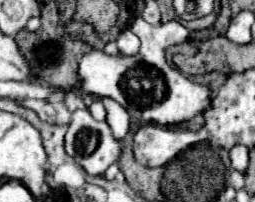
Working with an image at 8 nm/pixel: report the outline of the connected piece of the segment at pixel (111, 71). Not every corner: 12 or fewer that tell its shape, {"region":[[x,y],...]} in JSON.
{"region":[[176,20],[130,30],[138,54],[90,50],[82,88],[130,116],[182,124],[210,108],[212,88],[164,58],[190,32]]}

